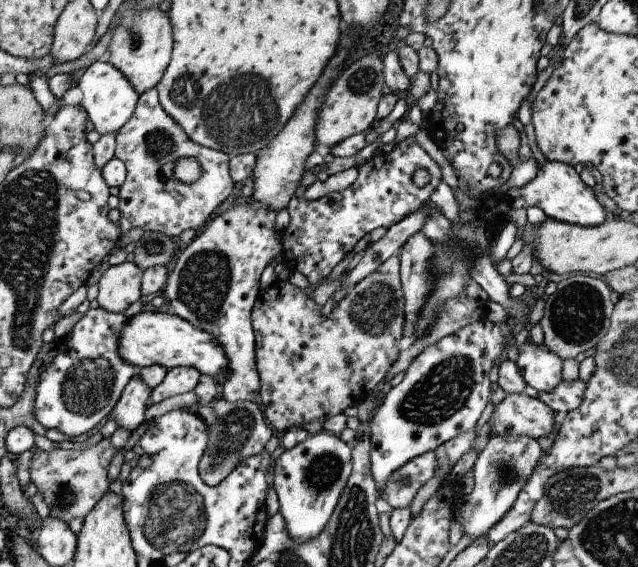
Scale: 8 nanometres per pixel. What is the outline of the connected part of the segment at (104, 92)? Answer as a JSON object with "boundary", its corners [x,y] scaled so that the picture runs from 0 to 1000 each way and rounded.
{"boundary":[[[171,108],[143,113],[129,129],[121,152],[130,164],[125,183],[138,199],[138,210],[144,213],[147,228],[158,238],[183,235],[204,212],[219,169],[196,132]]]}

